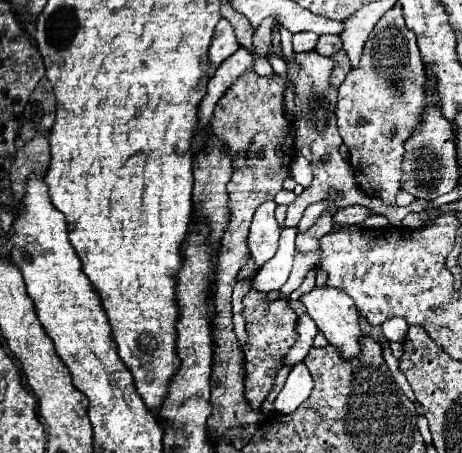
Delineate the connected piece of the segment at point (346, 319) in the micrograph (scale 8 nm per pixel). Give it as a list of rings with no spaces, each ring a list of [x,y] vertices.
[[[314,287],[310,293],[302,295],[300,301],[306,305],[308,315],[314,319],[318,329],[324,333],[328,343],[340,353],[342,359],[350,361],[360,355],[360,339],[362,339],[360,315],[354,301],[344,291],[332,289],[332,287]]]

